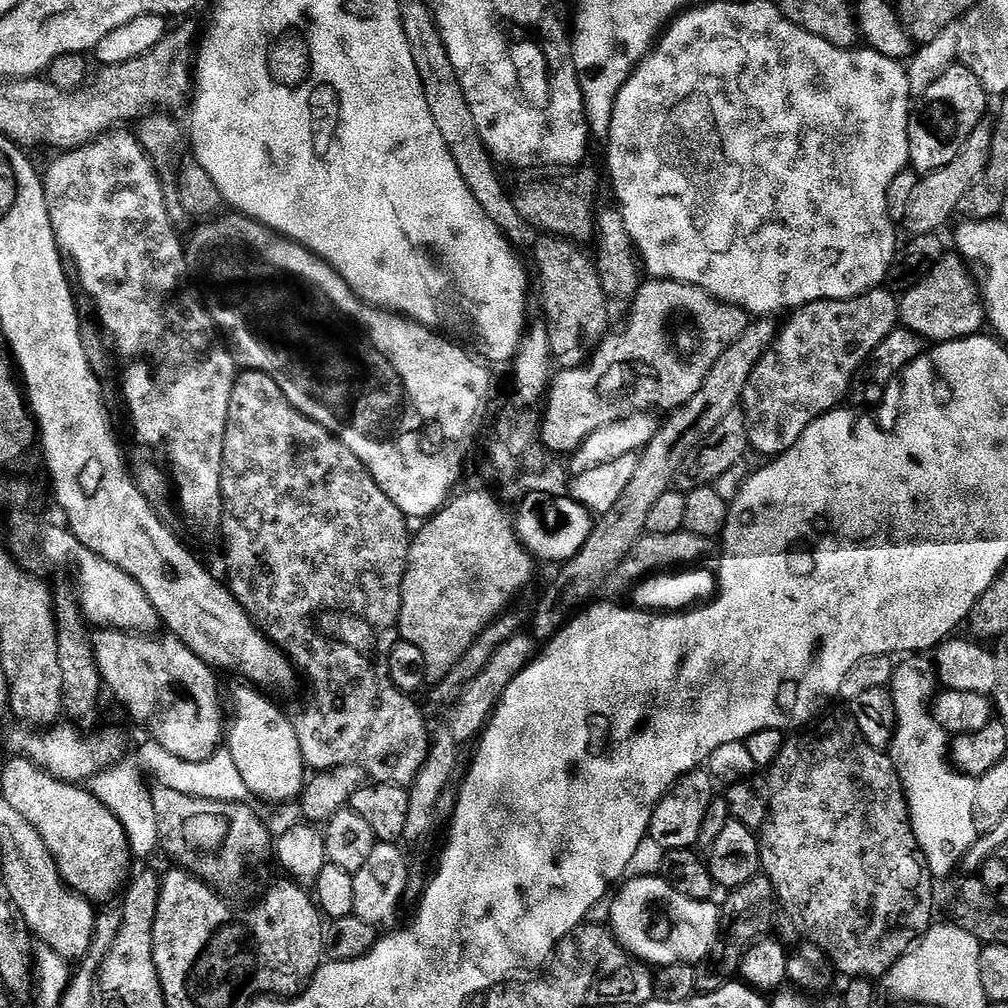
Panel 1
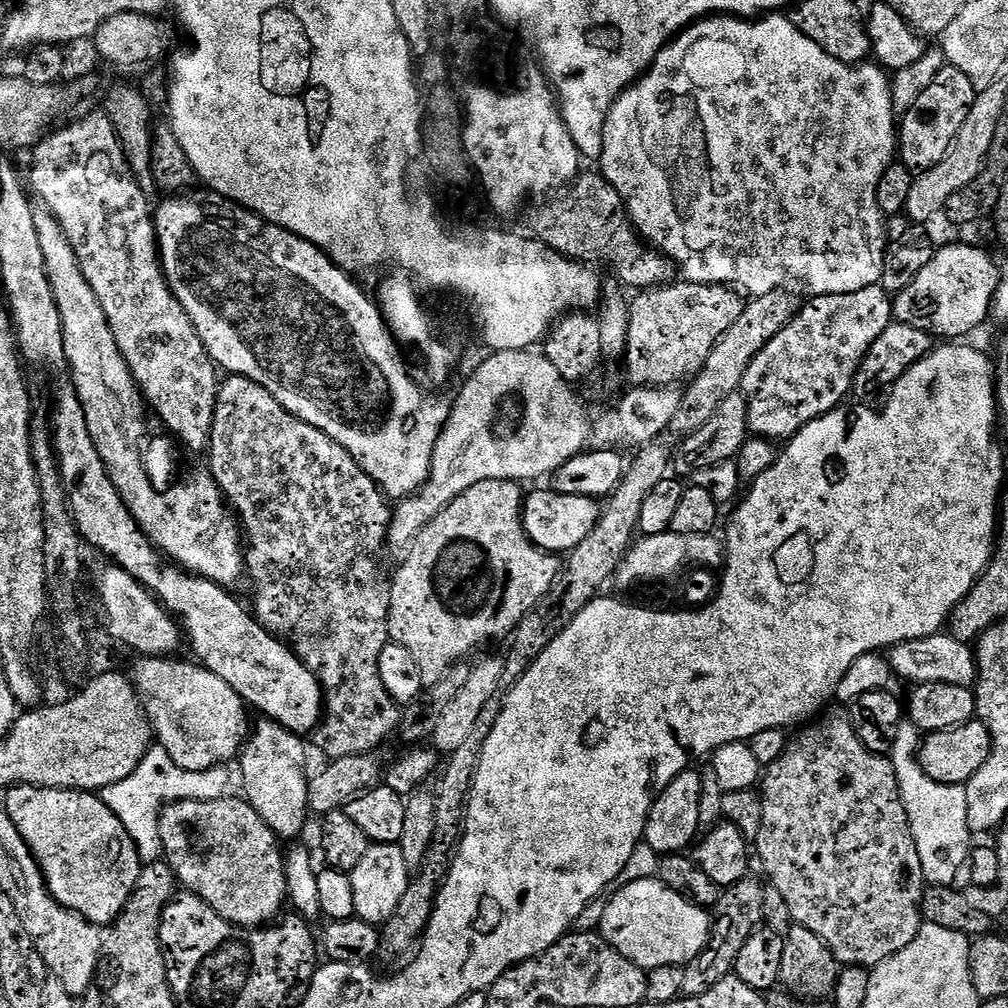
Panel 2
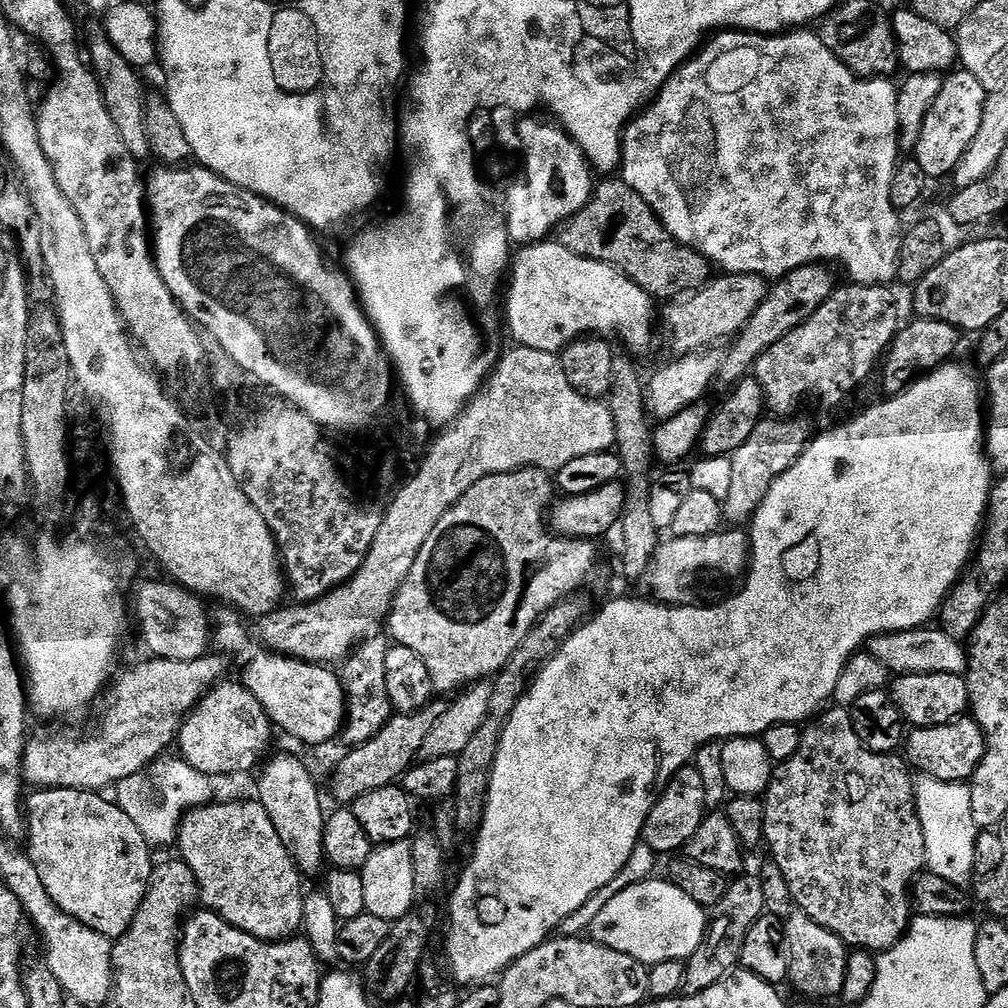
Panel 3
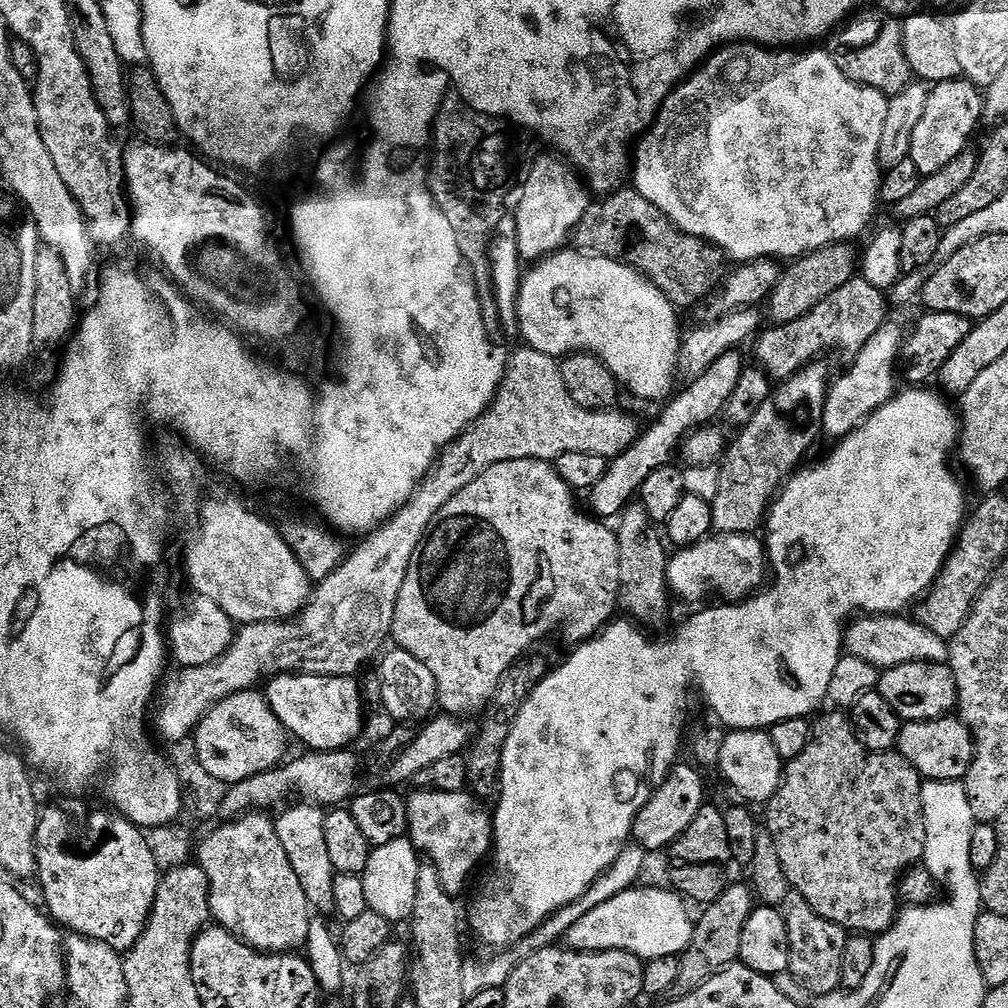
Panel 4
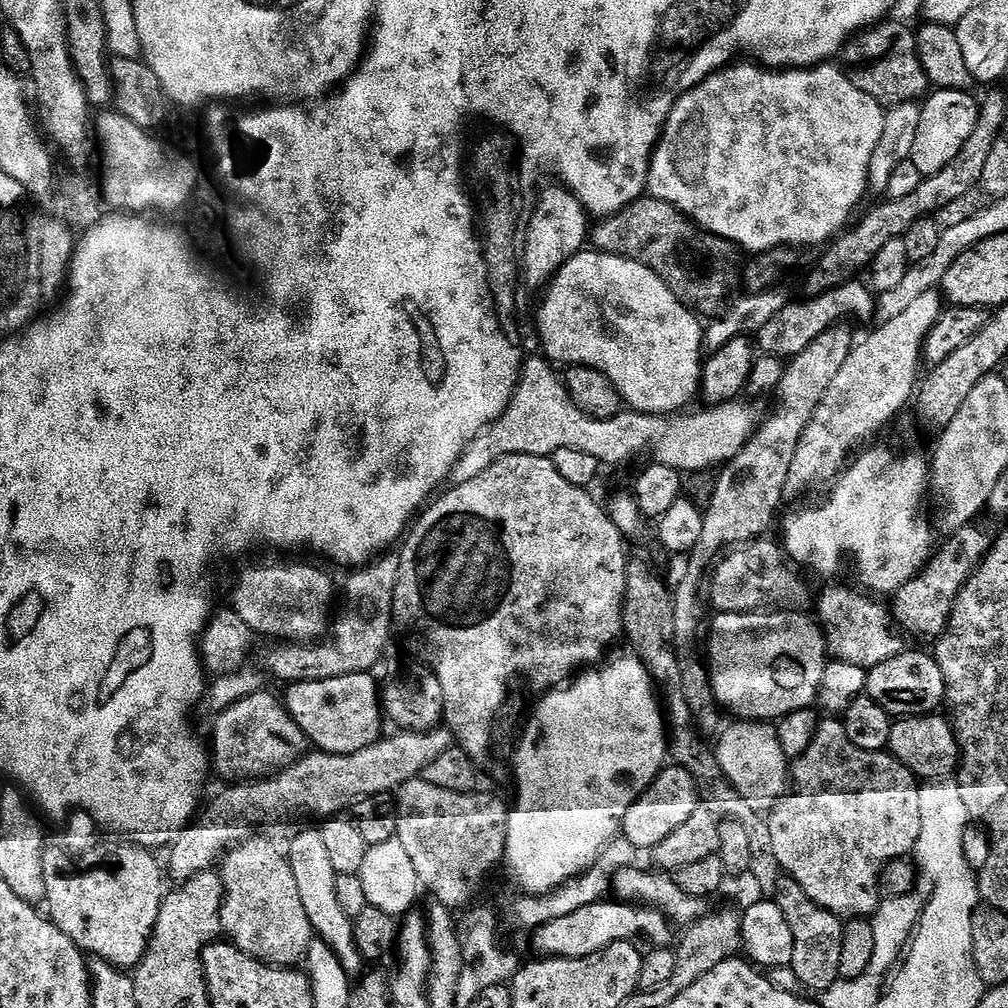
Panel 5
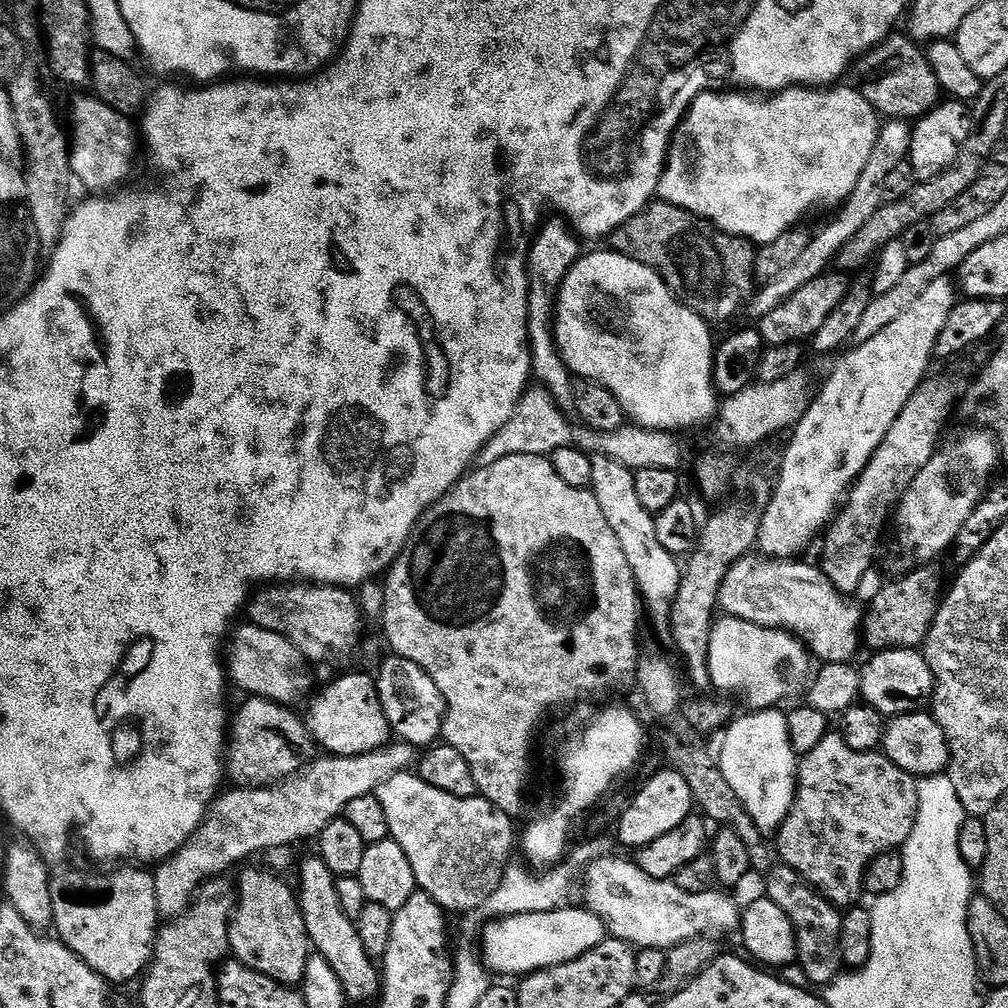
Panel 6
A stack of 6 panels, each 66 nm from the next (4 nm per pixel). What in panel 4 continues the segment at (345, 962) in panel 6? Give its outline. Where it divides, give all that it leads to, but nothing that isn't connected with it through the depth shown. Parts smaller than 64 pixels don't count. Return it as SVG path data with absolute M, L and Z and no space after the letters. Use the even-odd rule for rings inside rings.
M296 802L288 807L285 807L285 812L274 820L278 842L282 842L286 858L290 858L294 874L298 874L298 883L302 886L309 905L317 913L331 913L335 906L334 882L337 873L334 870L334 862L330 862L330 853L326 851L325 809L307 802ZM292 806L293 808L288 808Z

